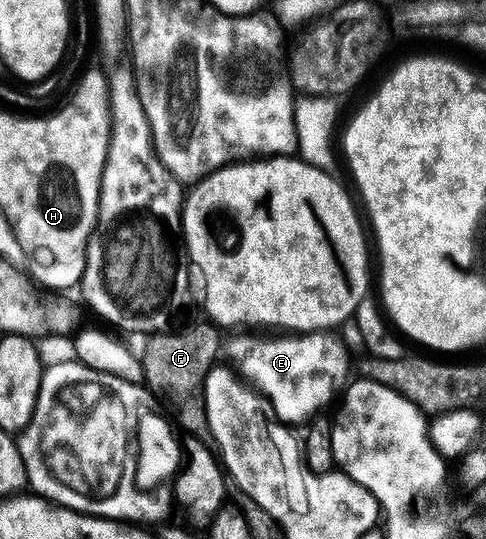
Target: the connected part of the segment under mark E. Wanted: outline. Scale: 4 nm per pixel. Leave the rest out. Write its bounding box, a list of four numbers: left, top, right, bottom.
[226,331,349,427]

